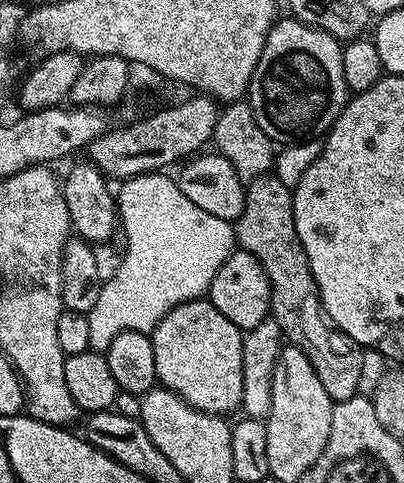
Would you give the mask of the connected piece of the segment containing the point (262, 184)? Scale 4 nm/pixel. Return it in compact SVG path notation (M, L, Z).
M275 176L256 178L247 183L244 191L244 211L234 223L239 249L250 252L262 264L270 280L272 309L270 316L278 324L281 335L298 347L314 364L318 380L330 392L333 403L353 398L356 394L356 369L364 350L350 336L333 326L320 303L318 284L310 272L310 260L298 240L294 228L293 189Z

